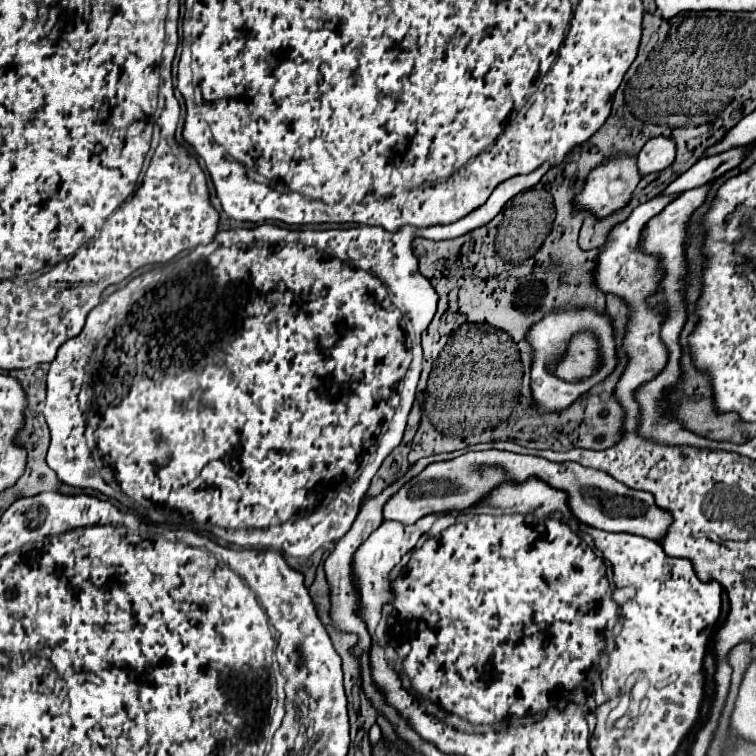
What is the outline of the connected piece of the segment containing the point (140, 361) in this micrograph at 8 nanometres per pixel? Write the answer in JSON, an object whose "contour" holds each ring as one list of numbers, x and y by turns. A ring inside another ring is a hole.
{"contour":[[544,164,540,170,532,174,508,178,508,182,502,182,500,186,496,186,496,190,490,194,488,202,480,206,480,210,472,210,468,218,462,218,448,226,431,226,425,229,404,226,398,232,380,230,378,226,338,228,338,230,324,230,324,232,286,230,272,224,262,224,256,228,236,228,236,230,218,232,210,244,198,246,190,254,170,264,158,264,152,270,132,278,124,288,110,294,88,314,86,326,82,328,82,332,76,338,68,340,58,350,58,356,50,362,48,398,44,408,44,416,52,436,46,455,48,466,58,474,58,480,64,484,70,484,76,488,100,490,102,494,116,498,124,506,128,496,130,502,136,506,136,514,140,512,152,522,164,524,172,530,186,528,194,532,210,532,206,536,214,536,216,542,220,544,278,550,286,556,308,558,318,548,324,548,324,544,340,540,354,524,360,502,366,490,370,488,370,482,378,472,378,468,382,466,384,458,402,441,408,415,416,399,417,384,421,374,421,368,416,369,420,366,411,366,409,370,408,366,414,358,414,348,420,346,421,334,428,328,437,311,438,294,430,286,430,282,418,272,418,259,413,255,411,246,412,238,422,237,434,241,454,239,488,224,512,196,532,188,546,174,546,170,548,170,548,164],[370,272,376,274,378,280,370,280],[402,316,404,316,404,328,400,326],[80,382,86,384,84,386,88,396,86,410,98,418,98,428,94,430,94,442,96,442,94,450,88,448,84,438,86,416,78,402,78,394,82,388],[396,390,400,400,394,410,390,400,392,400,392,394,396,394],[318,482,324,482,328,486,332,484,330,486,332,492,310,494,310,490]]}

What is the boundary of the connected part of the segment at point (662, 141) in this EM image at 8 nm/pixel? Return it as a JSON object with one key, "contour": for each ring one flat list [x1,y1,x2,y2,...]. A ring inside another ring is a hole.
{"contour":[[664,136,652,138,638,152,638,172,642,176,660,172,674,162,674,156,676,156,676,148,670,138,664,138]]}

